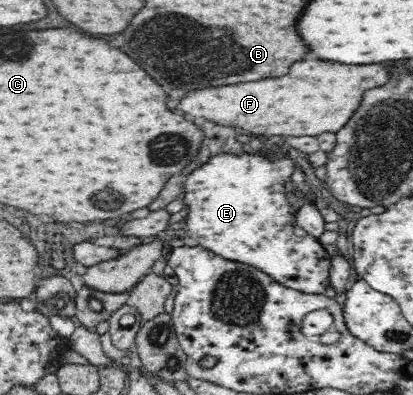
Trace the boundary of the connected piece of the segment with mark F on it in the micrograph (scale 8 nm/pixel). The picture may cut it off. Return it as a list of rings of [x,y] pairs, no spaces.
[[[298,61],[290,73],[278,79],[260,79],[258,83],[238,83],[226,87],[208,87],[188,93],[176,109],[194,117],[238,129],[259,138],[264,136],[318,137],[322,133],[338,133],[358,111],[366,90],[382,87],[392,79],[390,67],[368,65],[348,67],[328,61]]]

